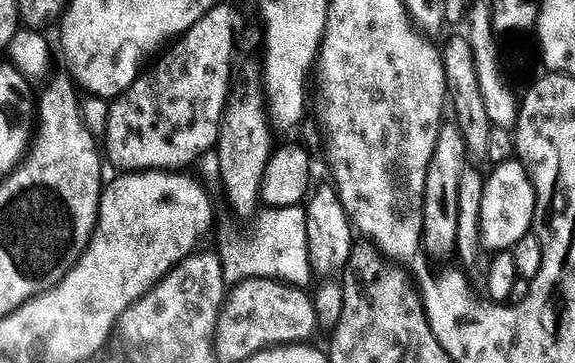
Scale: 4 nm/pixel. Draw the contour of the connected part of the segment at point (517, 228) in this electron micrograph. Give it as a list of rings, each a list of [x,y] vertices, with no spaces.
[[[520,161],[499,163],[485,179],[483,203],[481,205],[481,247],[489,253],[512,252],[517,243],[523,241],[533,230],[535,197],[529,171]]]

